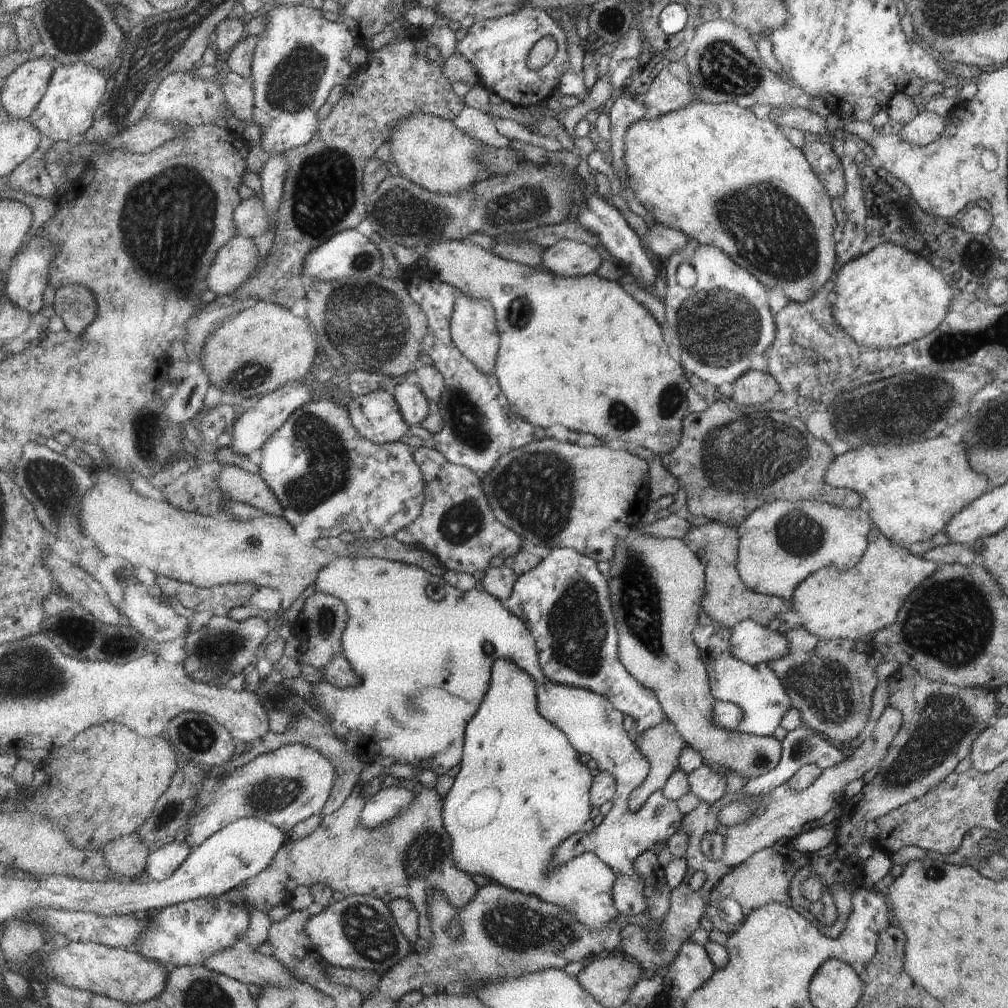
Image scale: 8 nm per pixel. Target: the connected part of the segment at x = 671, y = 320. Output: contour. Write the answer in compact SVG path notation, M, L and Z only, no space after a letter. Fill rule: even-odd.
M690 239L688 247L678 251L665 260L663 265L664 275L667 279L669 290L665 302L667 304L669 340L682 349L682 367L702 383L715 387L722 384L734 384L742 376L750 372L752 358L766 355L776 338L777 328L768 305L766 288L744 268L740 268L720 247L698 243ZM689 263L698 274L698 281L692 288L684 288L678 284L678 266Z

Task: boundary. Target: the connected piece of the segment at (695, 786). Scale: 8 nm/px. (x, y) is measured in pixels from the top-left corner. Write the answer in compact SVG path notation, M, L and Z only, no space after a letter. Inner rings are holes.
M701 765L689 773L690 791L701 801L712 803L718 801L726 793L727 782L724 774L708 765Z

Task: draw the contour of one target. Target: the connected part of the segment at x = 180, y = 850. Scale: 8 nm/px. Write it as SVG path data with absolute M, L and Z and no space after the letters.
M175 842L160 851L152 852L146 878L154 881L169 880L190 859L194 848L189 843Z

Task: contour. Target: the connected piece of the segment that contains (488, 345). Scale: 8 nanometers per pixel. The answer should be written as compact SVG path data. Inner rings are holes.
M459 287L455 288L457 297L451 330L458 348L466 354L478 368L486 374L498 372L498 354L501 349L500 330L497 328L497 311L491 299L474 299L465 294Z

